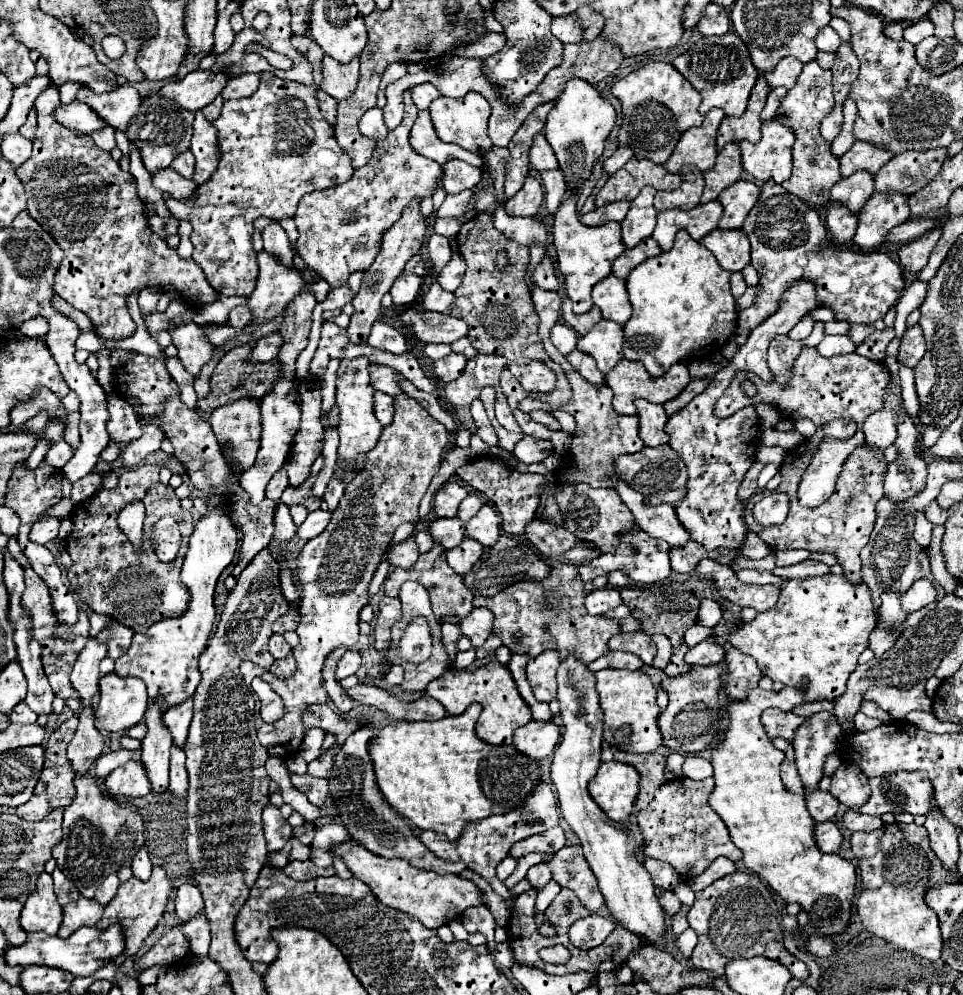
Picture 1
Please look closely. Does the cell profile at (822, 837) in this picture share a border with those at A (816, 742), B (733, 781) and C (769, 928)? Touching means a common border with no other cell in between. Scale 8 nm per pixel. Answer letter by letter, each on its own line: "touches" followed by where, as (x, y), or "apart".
A: apart
B: touches (816, 844)
C: apart

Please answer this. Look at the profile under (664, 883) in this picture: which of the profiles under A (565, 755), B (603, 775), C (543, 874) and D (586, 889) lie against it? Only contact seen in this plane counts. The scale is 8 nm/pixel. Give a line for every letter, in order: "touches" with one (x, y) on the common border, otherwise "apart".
A: touches (651, 877)
B: apart
C: apart
D: apart

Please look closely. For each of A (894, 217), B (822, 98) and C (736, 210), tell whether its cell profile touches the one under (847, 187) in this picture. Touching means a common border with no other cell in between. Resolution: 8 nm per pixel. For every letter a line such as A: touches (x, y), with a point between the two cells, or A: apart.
A: touches (866, 202)
B: touches (831, 189)
C: apart

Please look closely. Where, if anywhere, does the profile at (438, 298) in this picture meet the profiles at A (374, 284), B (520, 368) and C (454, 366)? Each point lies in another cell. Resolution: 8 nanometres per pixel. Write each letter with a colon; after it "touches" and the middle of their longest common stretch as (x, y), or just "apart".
A: apart
B: apart
C: apart

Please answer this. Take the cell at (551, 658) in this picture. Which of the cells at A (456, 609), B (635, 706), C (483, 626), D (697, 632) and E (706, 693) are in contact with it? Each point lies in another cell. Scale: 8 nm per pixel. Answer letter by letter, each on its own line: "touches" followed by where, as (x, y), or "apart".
A: apart
B: apart
C: apart
D: apart
E: apart

